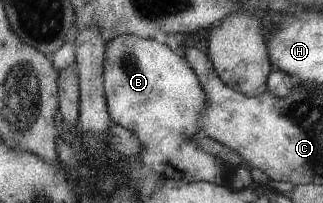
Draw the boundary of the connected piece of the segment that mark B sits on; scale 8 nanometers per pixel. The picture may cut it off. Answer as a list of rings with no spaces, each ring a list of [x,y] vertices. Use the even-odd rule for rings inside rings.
[[[118,35],[107,42],[105,49],[105,85],[111,119],[141,139],[143,149],[138,157],[154,173],[185,182],[211,181],[215,185],[231,183],[237,165],[225,163],[221,157],[215,157],[197,145],[196,133],[201,131],[201,117],[205,115],[205,109],[209,109],[209,93],[185,56],[177,55],[169,45],[159,43],[154,38]]]

